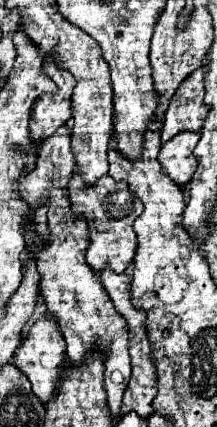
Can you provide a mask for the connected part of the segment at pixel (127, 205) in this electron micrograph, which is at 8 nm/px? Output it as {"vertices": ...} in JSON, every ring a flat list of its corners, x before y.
{"vertices":[[73,172,73,178,69,182,69,200,73,216,83,218,89,226,91,244,87,250,87,264,93,268,93,272,101,272,105,270,105,266,109,266,117,274,125,272,137,248,133,222,143,212,143,204,137,204,141,208,135,206,135,198,125,182,115,182,111,176,103,176,93,186,89,186,81,182,79,172]]}

